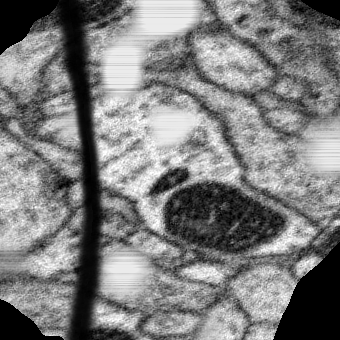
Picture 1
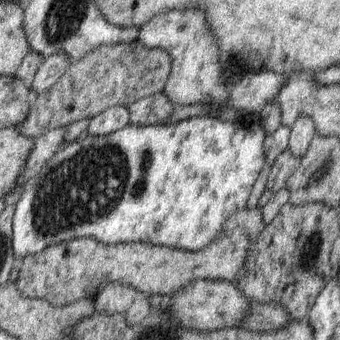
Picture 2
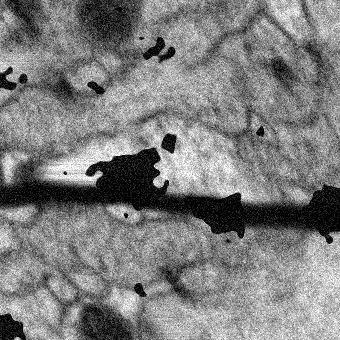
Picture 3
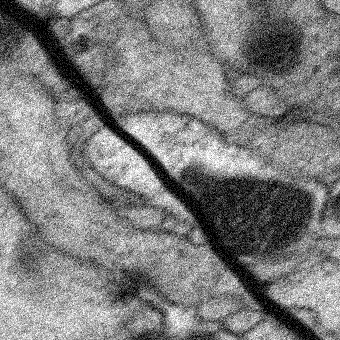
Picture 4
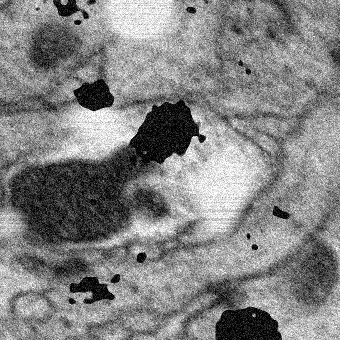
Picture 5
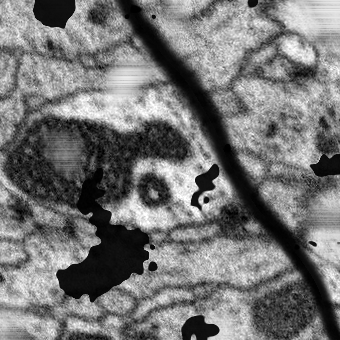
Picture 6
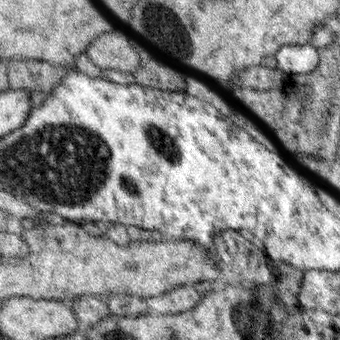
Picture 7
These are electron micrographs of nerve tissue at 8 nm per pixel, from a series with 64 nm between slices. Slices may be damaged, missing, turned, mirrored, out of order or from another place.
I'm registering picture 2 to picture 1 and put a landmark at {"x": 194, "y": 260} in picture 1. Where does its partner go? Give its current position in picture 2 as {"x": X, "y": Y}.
{"x": 74, "y": 139}

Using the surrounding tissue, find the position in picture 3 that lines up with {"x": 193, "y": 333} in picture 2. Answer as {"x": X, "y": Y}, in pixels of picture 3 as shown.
{"x": 152, "y": 19}

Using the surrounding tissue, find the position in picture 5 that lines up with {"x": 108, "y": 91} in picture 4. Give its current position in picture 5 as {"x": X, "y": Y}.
{"x": 216, "y": 75}

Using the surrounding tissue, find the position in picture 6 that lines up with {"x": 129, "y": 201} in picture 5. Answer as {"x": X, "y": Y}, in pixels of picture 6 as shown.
{"x": 139, "y": 179}

